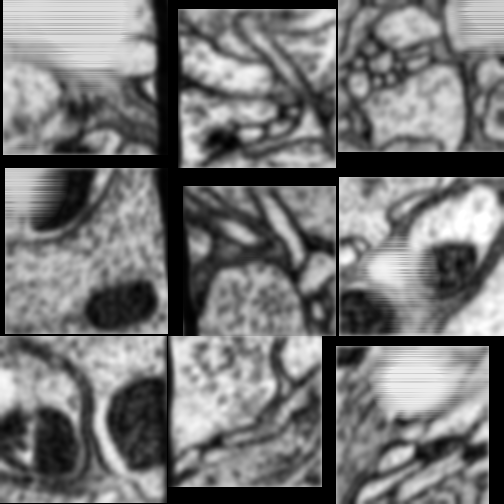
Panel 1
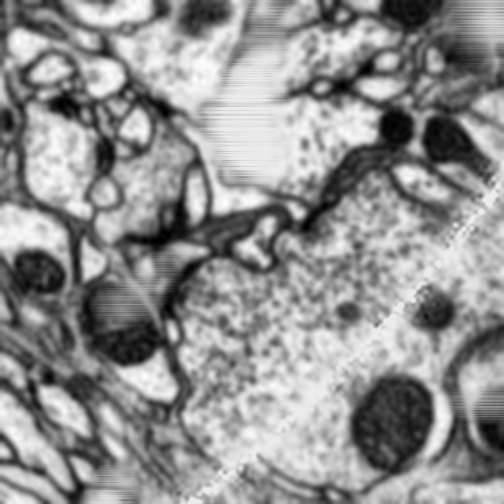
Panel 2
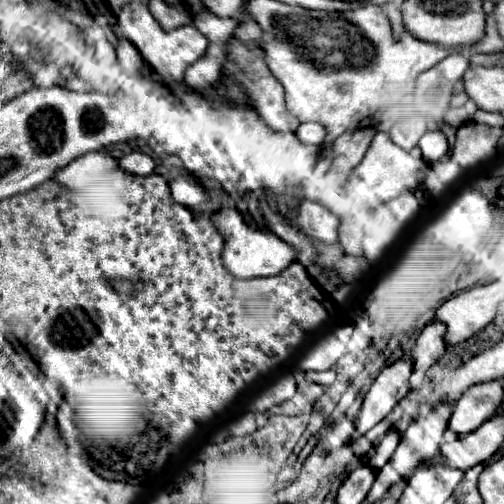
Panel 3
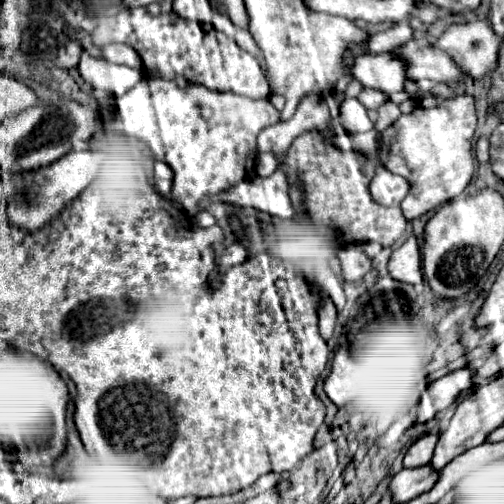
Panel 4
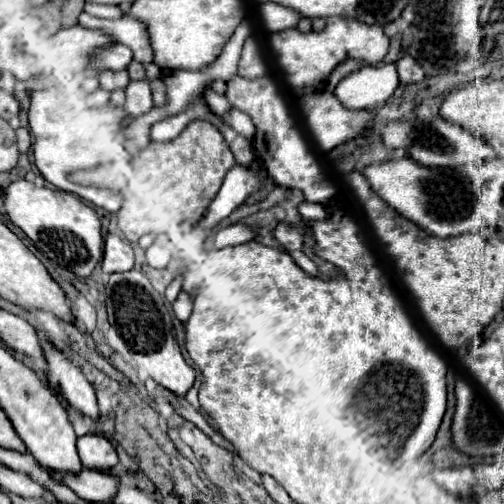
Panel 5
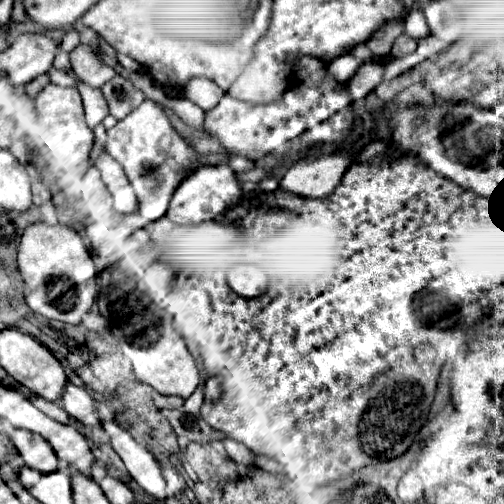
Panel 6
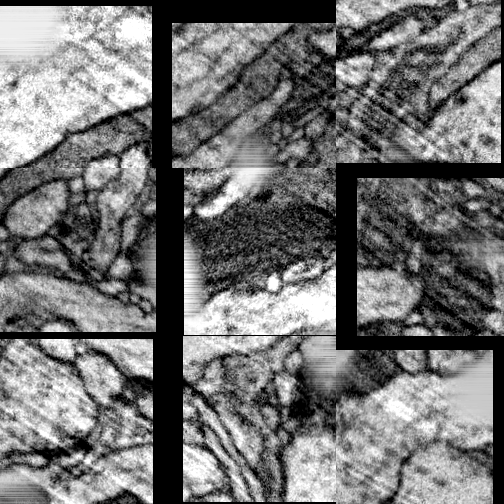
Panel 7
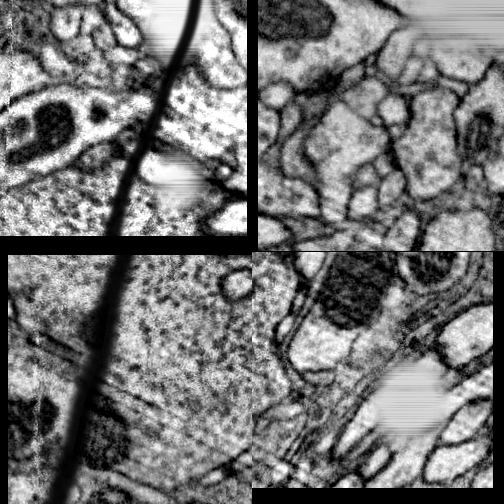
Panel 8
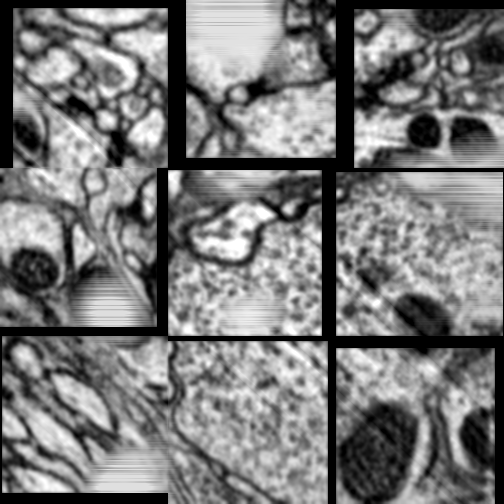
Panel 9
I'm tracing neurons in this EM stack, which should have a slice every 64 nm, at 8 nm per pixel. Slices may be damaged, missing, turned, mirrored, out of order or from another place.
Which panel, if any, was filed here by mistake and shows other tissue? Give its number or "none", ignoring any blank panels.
7

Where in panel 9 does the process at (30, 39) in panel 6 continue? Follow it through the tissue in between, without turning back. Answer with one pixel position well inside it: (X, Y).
(57, 66)

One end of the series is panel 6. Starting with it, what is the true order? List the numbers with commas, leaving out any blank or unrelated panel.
6, 8, 3, 9, 2, 4, 5, 1

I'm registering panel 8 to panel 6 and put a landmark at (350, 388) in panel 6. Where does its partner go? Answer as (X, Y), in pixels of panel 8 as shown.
(128, 390)

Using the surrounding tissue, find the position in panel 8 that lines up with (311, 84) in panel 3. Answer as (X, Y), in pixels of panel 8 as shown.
(264, 48)

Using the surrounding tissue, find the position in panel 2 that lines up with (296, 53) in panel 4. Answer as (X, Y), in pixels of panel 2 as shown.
(185, 64)

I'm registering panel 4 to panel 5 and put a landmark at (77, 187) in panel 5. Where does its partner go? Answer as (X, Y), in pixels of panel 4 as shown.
(440, 192)

